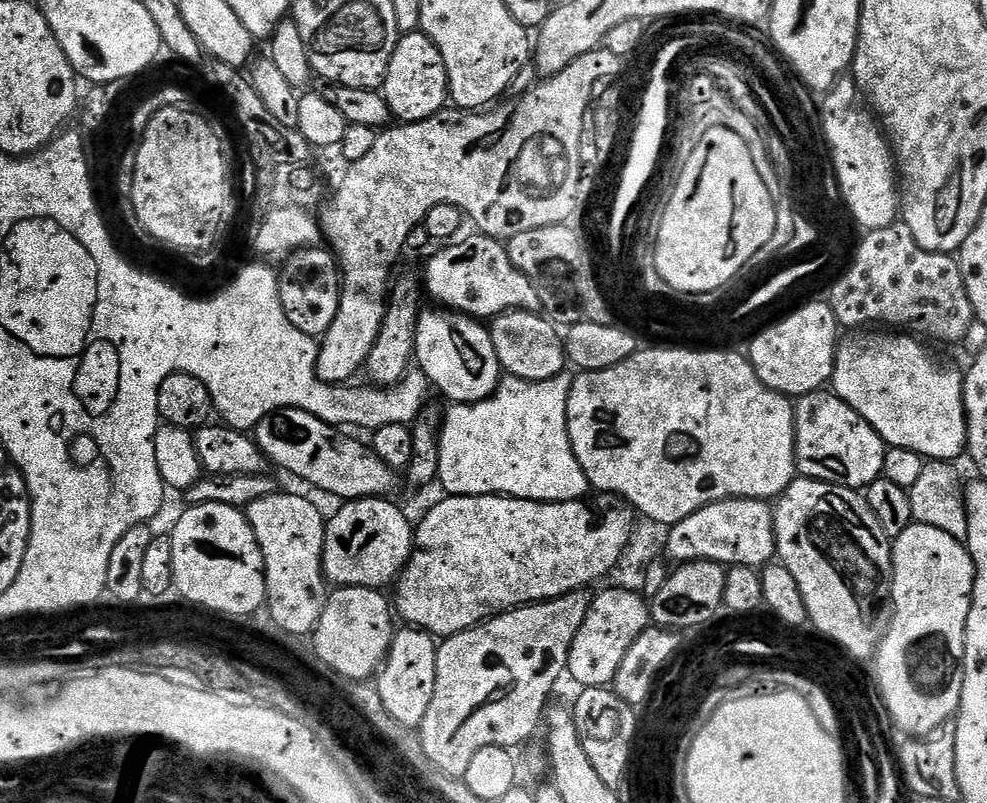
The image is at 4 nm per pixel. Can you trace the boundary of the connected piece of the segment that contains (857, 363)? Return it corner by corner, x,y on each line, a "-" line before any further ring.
864,330
852,334
836,350
836,365
832,371
831,387
841,396
880,437
885,445
909,448
929,461
956,462
968,447
968,423
964,413
964,378
958,371
939,364
917,337
893,334
888,330

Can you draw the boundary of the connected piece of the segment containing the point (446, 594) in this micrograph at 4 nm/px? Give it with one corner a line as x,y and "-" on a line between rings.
445,495
424,517
415,525
415,545
412,556
405,565
399,579
394,584
394,612
397,617
404,619
405,625
419,628
422,632
429,632
434,638
447,638
465,632
484,621
500,616
504,612
511,612
513,608
523,608
525,604
540,604
543,600
557,600
571,592
591,589
595,580
600,580
611,573
612,568
619,560
619,556
626,548
628,539
632,536
634,527
633,513
603,512
600,508
591,508
584,500
567,500
543,504
541,500
519,500
513,496
450,496

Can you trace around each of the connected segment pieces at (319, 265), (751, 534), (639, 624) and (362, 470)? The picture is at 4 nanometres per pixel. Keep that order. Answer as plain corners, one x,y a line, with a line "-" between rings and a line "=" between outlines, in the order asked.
324,246
297,248
291,256
279,265
280,302
286,318
302,334
313,338
322,338
334,322
340,305
340,269
338,261
331,251
=
719,500
710,506
702,506
690,518
671,525
666,556
669,561
676,560
677,565
689,564
695,560
709,560
725,566
746,566
757,570
773,563
776,556
776,531
774,530
774,508
766,500
=
611,586
605,588
605,592
591,597
586,618
570,646
567,675
573,676
580,688
611,685
618,666
622,666
622,658
626,658
626,650
650,627
650,604
641,593
=
277,408
262,422
258,422
254,429
254,439
260,451
269,461
272,460
280,468
285,468
292,476
313,484
320,492
329,492
337,496
340,502
358,500
364,497
387,497
391,488
396,484
397,473
388,467
388,463
375,452
369,450
360,440
352,436
343,436
345,433
331,424
322,422
314,414
306,414
306,410
297,408

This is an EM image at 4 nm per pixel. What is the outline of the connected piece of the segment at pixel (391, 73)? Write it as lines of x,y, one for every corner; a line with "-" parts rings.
419,30
405,32
397,39
396,49
390,58
390,66
386,70
382,95
393,117
405,124
422,122
434,114
445,111
450,100
446,62
442,62
438,46
430,42
426,33

